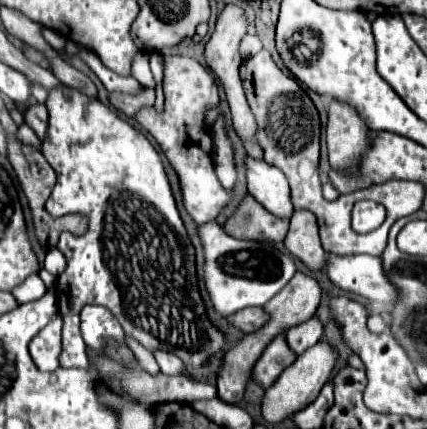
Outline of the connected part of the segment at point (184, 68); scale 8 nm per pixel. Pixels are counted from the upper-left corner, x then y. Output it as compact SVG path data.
M169 55L163 59L165 59L165 79L163 79L165 105L163 105L163 111L157 113L155 107L143 107L135 115L135 121L155 137L155 141L159 143L163 153L167 155L169 163L177 171L179 181L181 181L181 191L183 191L183 205L189 211L189 215L197 223L209 223L209 221L217 219L223 213L223 209L233 201L233 191L221 187L221 183L215 175L215 169L213 169L213 137L211 137L211 129L207 125L207 111L219 107L219 89L217 89L213 75L195 59L179 57L179 55L177 57Z

